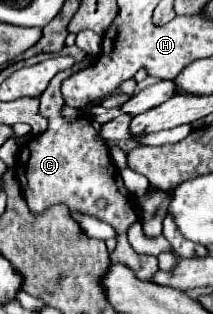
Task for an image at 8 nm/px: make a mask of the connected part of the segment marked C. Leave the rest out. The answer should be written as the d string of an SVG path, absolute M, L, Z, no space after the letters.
M86 55L74 67L56 73L48 89L40 95L40 113L44 113L50 119L50 125L44 133L36 135L20 149L18 181L22 183L24 199L26 199L26 187L28 187L28 207L32 211L44 211L56 203L64 203L72 211L94 215L106 221L108 225L112 225L116 231L118 247L110 255L110 261L120 261L128 265L136 273L136 277L140 277L142 281L148 281L152 273L158 271L158 258L152 255L138 255L126 239L126 231L132 223L138 221L138 213L136 213L132 195L124 189L122 177L108 155L108 145L98 139L90 119L80 117L78 121L70 123L62 115L62 107L64 107L64 99L60 93L62 81L86 69L92 61L94 61L94 55Z

